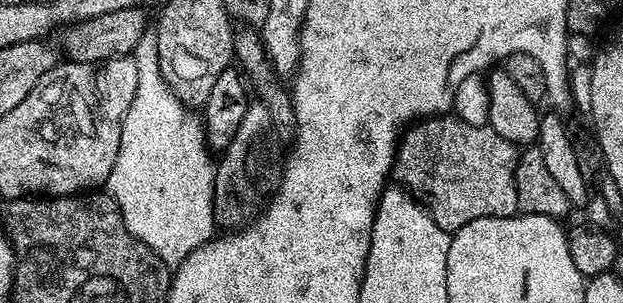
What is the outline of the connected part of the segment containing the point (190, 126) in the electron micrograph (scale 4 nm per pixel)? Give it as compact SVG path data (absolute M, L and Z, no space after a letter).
M146 36L136 51L138 83L136 96L122 121L120 152L116 152L116 164L108 183L108 193L116 200L124 224L132 236L140 239L152 252L160 256L167 266L177 267L196 248L215 237L214 178L216 162L210 159L211 147L206 141L204 122L193 109L178 99L178 95L166 83L158 67L158 44L153 37Z

